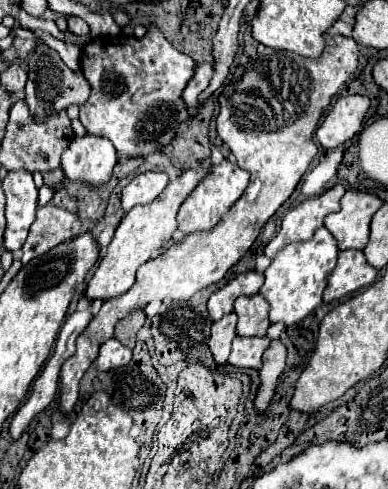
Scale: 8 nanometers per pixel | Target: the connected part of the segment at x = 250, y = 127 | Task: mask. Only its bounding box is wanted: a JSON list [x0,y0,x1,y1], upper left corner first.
[58,32,360,414]

